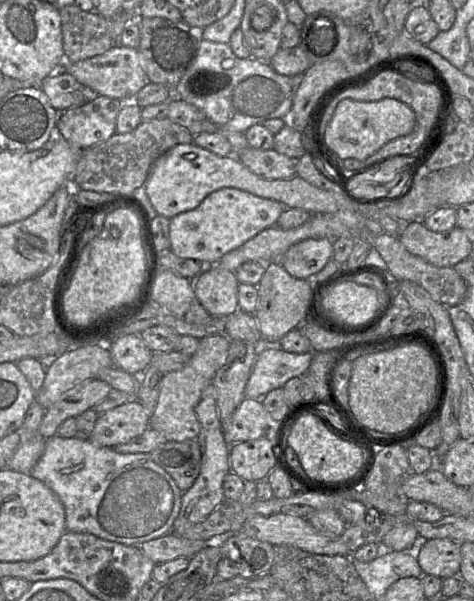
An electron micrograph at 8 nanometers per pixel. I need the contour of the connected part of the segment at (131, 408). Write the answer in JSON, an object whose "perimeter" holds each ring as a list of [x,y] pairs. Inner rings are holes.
{"perimeter":[[[137,399],[98,414],[90,440],[99,446],[116,447],[140,436],[150,417]]]}

